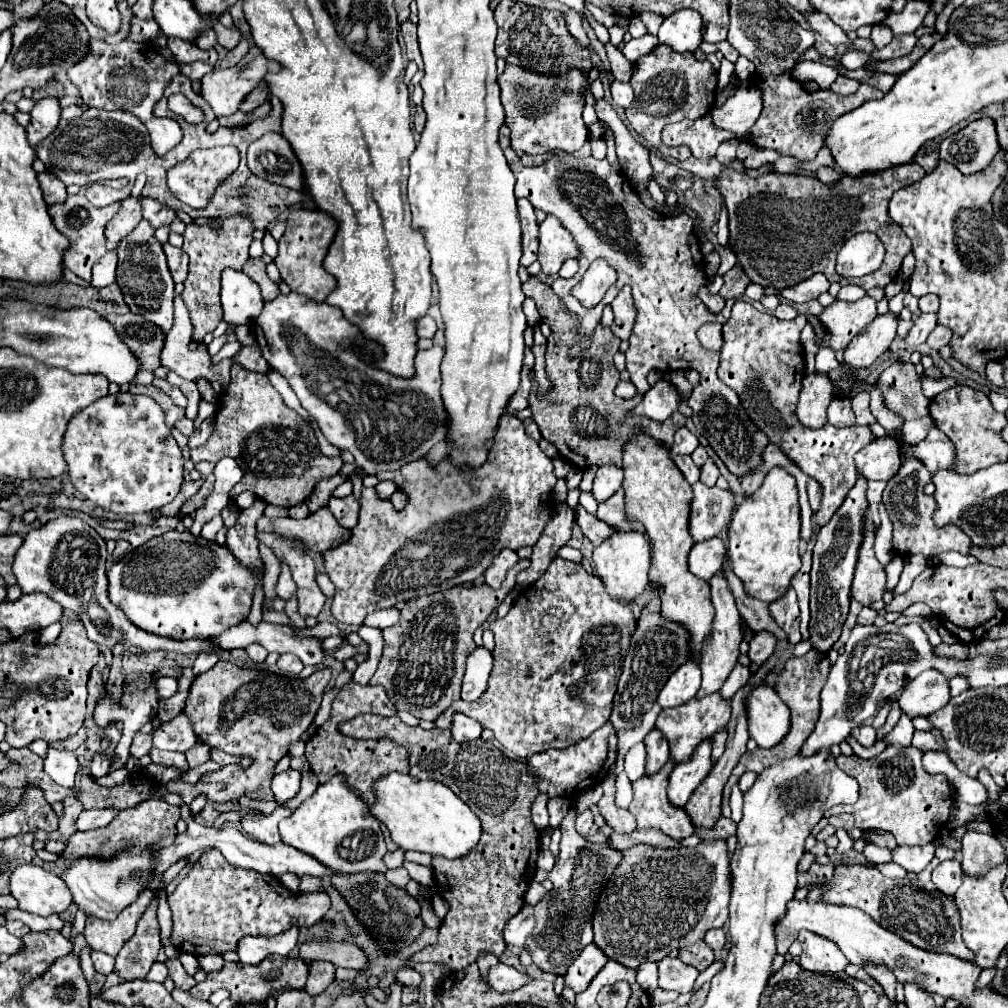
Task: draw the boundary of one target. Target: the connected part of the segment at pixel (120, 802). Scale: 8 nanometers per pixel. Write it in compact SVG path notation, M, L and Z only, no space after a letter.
M84 768L82 770L82 788L76 792L76 798L82 802L82 806L86 810L92 810L92 808L124 810L124 808L130 808L148 798L162 798L176 806L184 804L180 794L170 792L166 784L158 784L144 770L130 774L128 780L118 786L106 788L94 780L94 776L90 774L88 768Z

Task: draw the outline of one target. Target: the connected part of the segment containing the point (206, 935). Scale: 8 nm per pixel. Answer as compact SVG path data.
M218 848L202 852L168 896L168 904L174 920L172 944L194 956L236 950L242 936L276 936L292 928L292 920L296 920L300 928L310 928L330 910L328 894L290 892L276 876L234 868Z

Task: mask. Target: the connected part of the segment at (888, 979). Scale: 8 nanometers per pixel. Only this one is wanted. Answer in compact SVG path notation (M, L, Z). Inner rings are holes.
M864 968L870 976L874 976L880 984L882 984L882 988L884 988L884 992L890 996L890 1000L894 1000L894 988L896 988L896 980L894 980L894 976L892 976L892 972L886 972L886 968Z

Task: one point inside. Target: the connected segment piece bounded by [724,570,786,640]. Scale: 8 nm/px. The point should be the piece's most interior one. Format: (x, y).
(755, 612)

